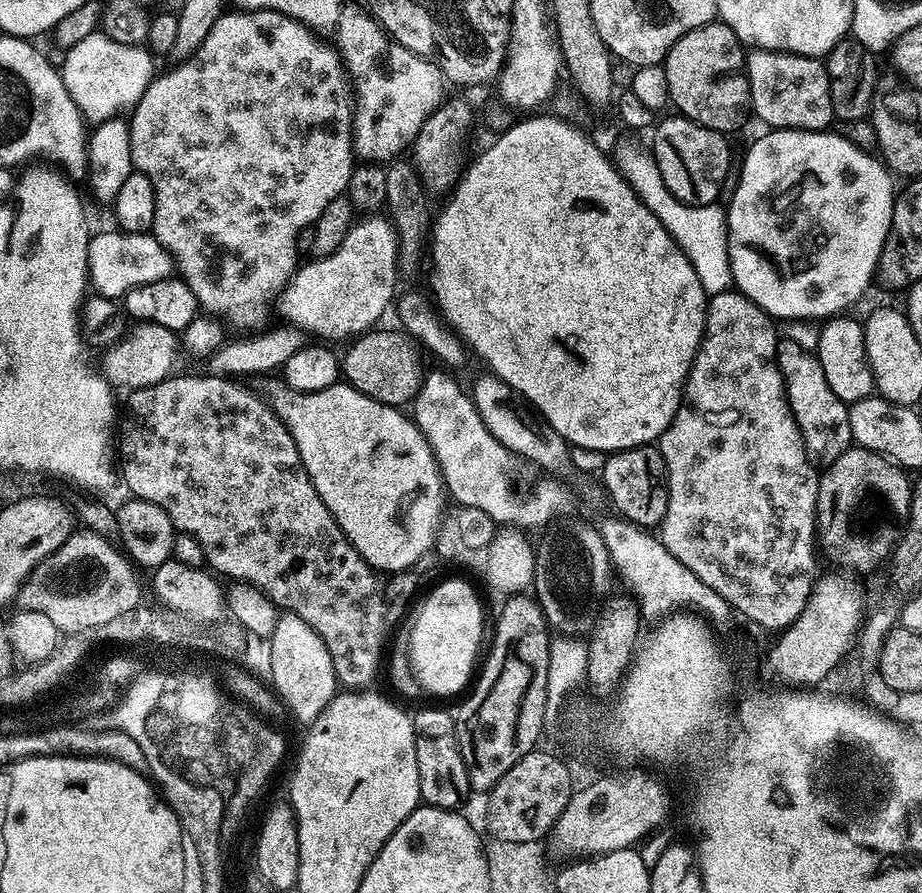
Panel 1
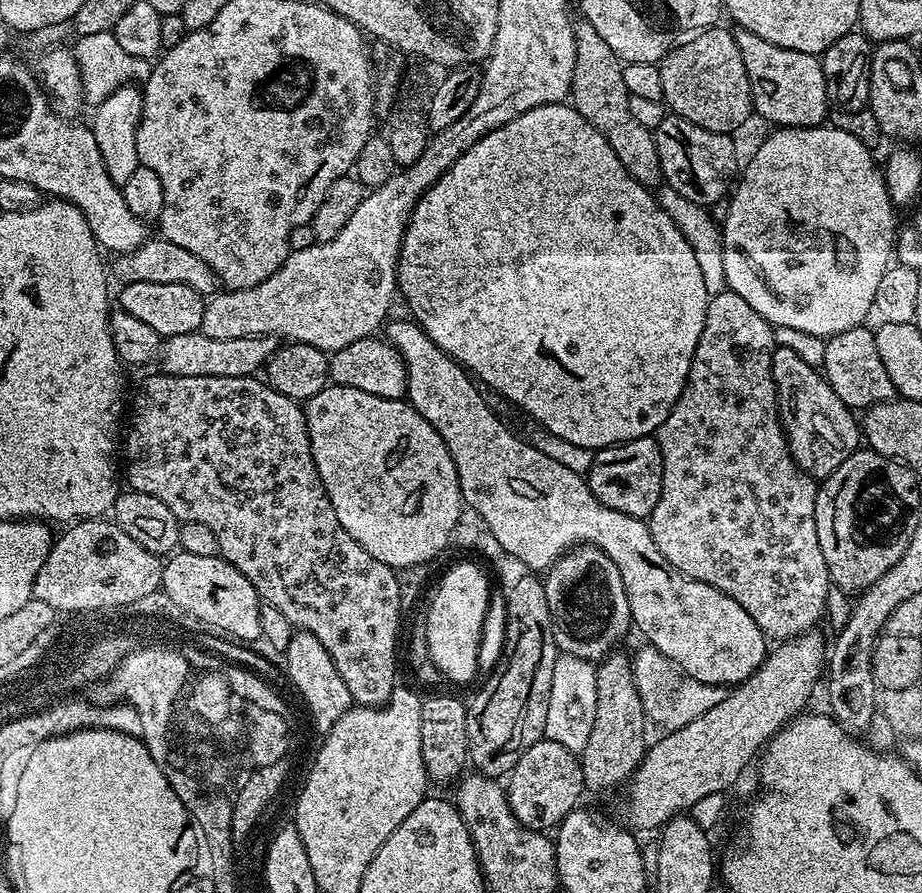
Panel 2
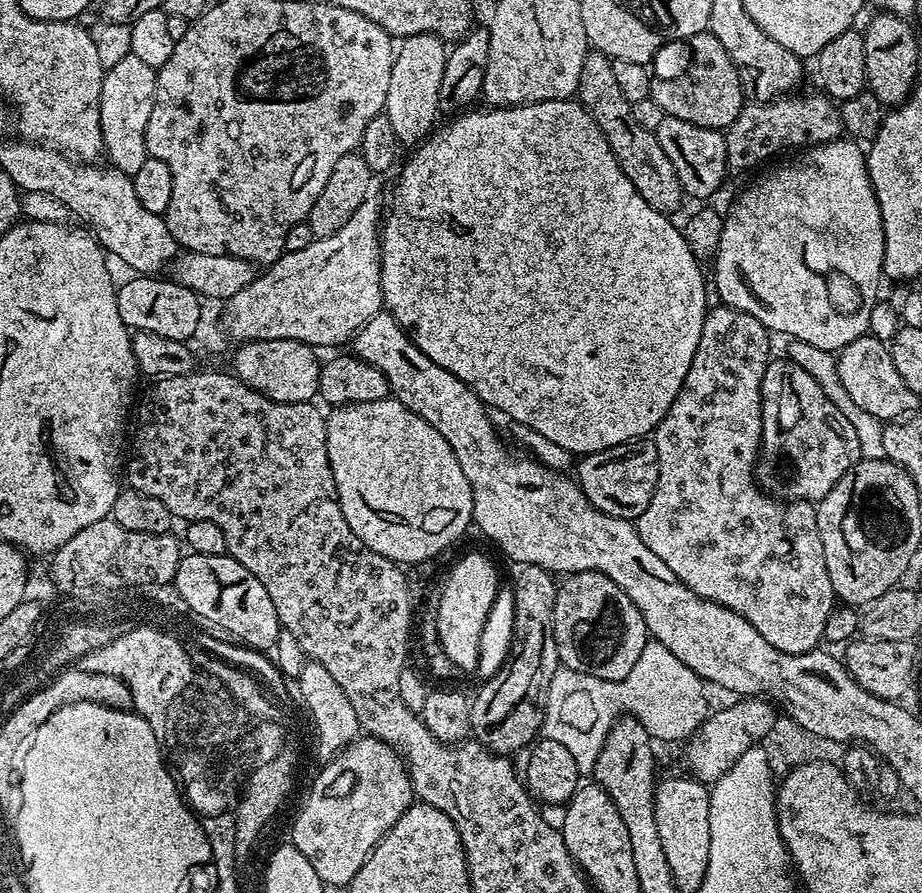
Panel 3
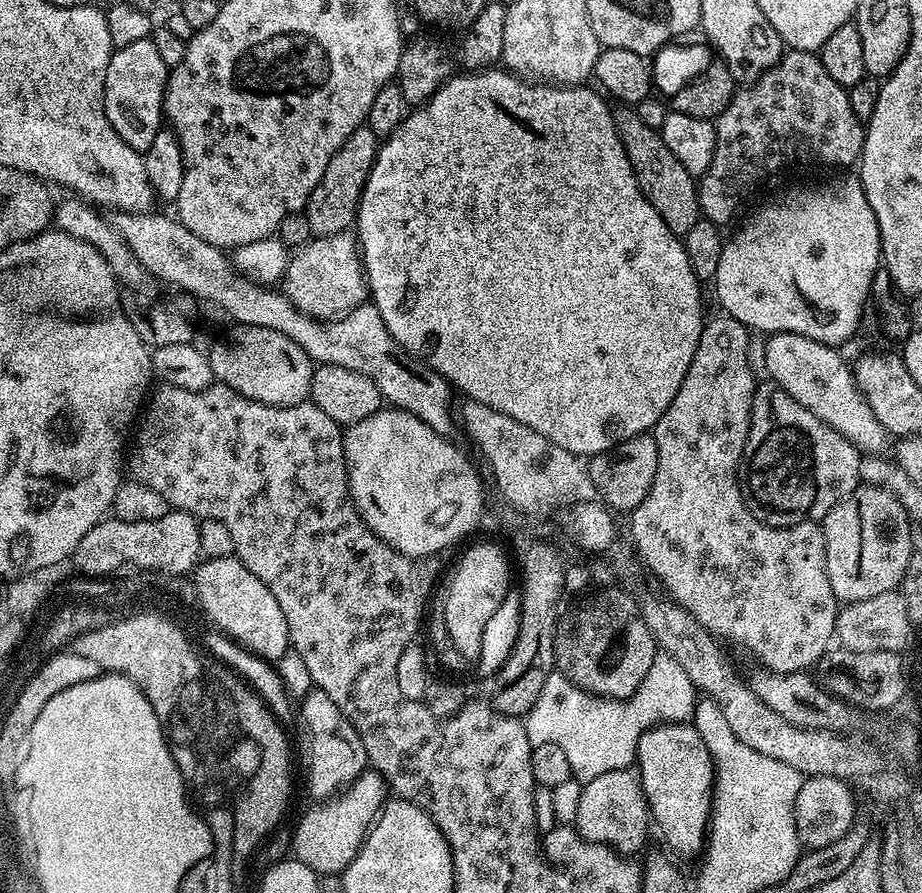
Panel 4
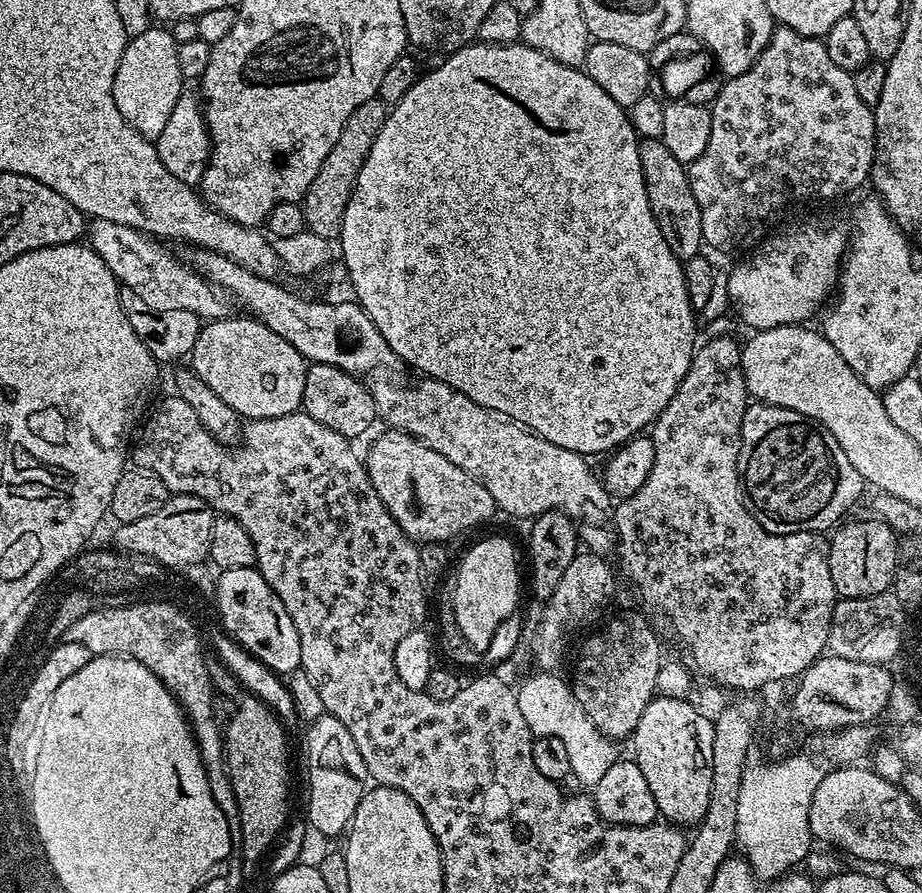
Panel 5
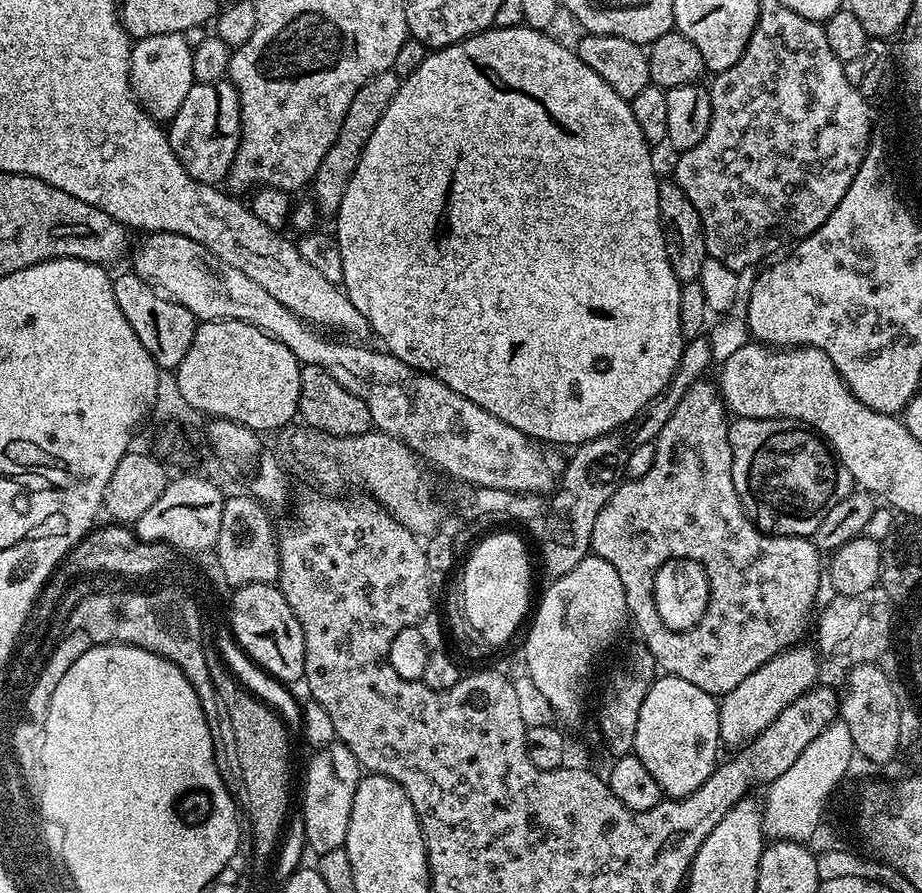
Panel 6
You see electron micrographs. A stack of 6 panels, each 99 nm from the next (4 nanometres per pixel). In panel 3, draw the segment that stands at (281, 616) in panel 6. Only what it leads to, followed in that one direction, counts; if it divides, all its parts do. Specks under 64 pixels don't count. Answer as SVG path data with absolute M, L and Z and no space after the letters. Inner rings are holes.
M188 552L181 555L176 571L177 593L187 603L193 617L201 616L216 628L229 632L239 643L257 650L271 650L281 632L278 610L266 594L266 586L230 555L207 556Z

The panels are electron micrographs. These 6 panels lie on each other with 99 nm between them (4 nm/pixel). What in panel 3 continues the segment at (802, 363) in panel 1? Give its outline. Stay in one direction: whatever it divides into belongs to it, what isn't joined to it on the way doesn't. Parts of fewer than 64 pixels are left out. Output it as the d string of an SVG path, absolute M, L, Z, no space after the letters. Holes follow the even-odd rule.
M787 358L769 359L760 393L762 440L754 473L759 487L789 501L818 502L826 498L861 459L858 437L849 419L826 398L810 374Z

